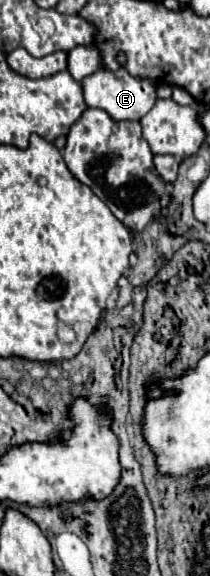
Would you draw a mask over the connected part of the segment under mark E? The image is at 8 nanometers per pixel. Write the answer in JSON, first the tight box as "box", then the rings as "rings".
{"box":[80,68,156,122],"rings":[[[102,68],[102,70],[94,72],[92,76],[86,76],[80,82],[80,86],[82,86],[86,106],[108,112],[108,116],[116,122],[140,120],[144,114],[148,114],[152,110],[152,104],[156,102],[156,84],[152,84],[152,80],[138,80],[138,78],[130,76],[124,68],[120,68],[116,72],[108,72]]]}

